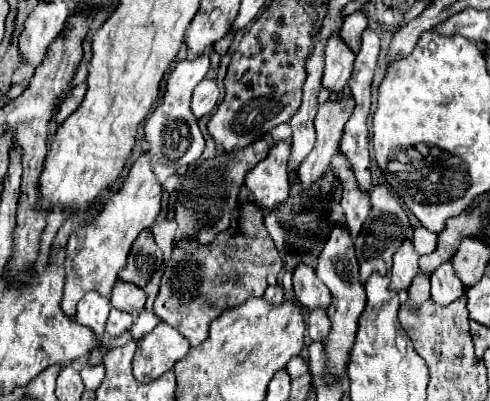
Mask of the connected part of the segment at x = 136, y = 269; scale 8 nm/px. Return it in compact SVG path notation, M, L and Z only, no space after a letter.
M144 230L134 240L132 250L128 254L128 266L120 270L118 278L144 288L152 280L152 276L162 270L162 262L164 262L162 250L154 242L152 232Z

